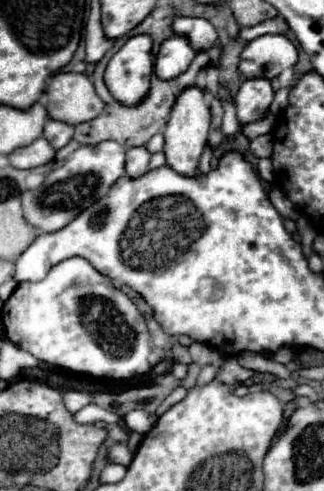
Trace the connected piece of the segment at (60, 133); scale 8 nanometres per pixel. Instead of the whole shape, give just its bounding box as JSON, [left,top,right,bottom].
[42,119,74,149]

